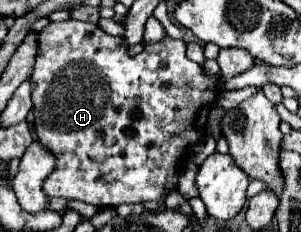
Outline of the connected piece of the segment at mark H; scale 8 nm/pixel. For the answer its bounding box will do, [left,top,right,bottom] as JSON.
[31,21,219,207]

